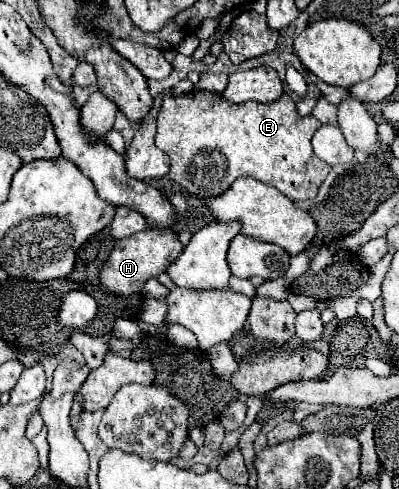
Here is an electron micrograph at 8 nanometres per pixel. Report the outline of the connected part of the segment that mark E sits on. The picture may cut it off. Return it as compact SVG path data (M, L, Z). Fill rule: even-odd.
M194 89L184 95L164 97L162 109L158 113L158 133L156 145L168 153L170 157L170 179L174 179L182 189L186 189L192 197L218 197L222 195L238 177L254 177L264 181L266 185L276 187L288 199L306 201L314 199L318 187L324 183L330 173L330 165L314 155L310 139L320 129L320 121L312 115L300 117L296 111L296 103L284 93L274 103L230 103L220 93L208 93Z

